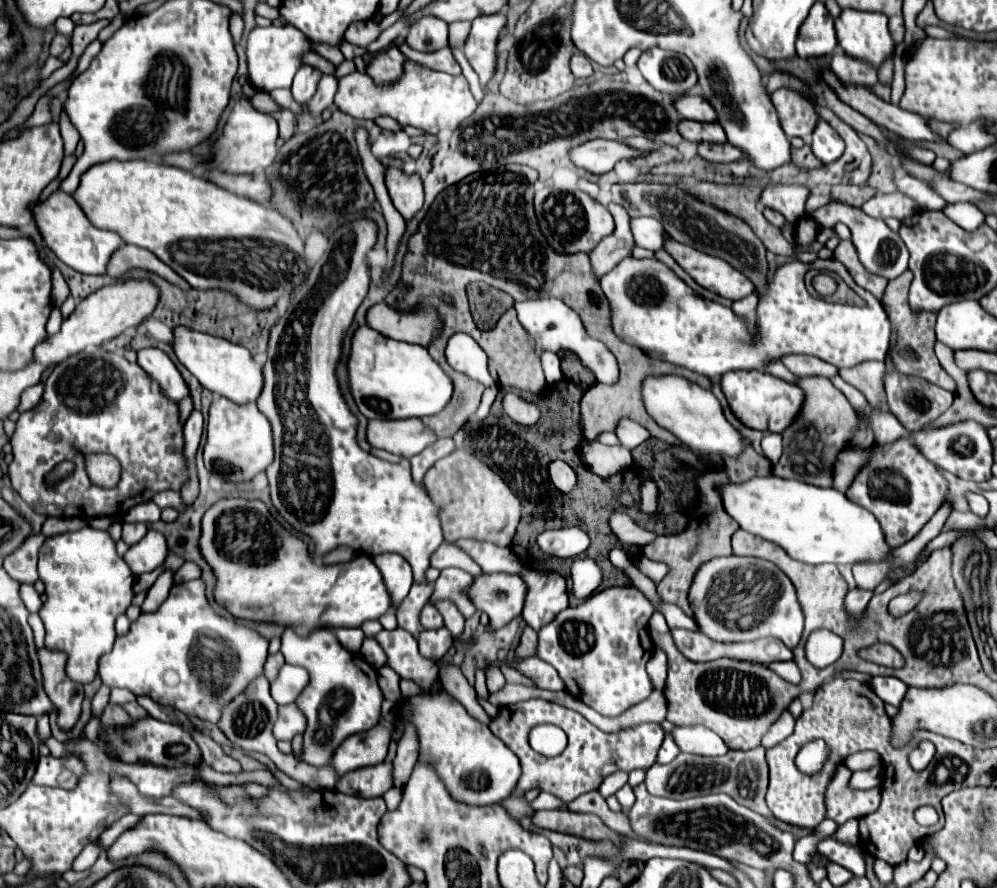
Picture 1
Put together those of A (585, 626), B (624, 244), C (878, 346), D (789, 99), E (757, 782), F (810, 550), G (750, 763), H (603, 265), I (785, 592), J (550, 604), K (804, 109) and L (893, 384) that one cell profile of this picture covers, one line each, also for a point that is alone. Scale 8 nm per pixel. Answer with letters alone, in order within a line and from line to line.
A
B H
C
D K
E G
F
I
J
L

